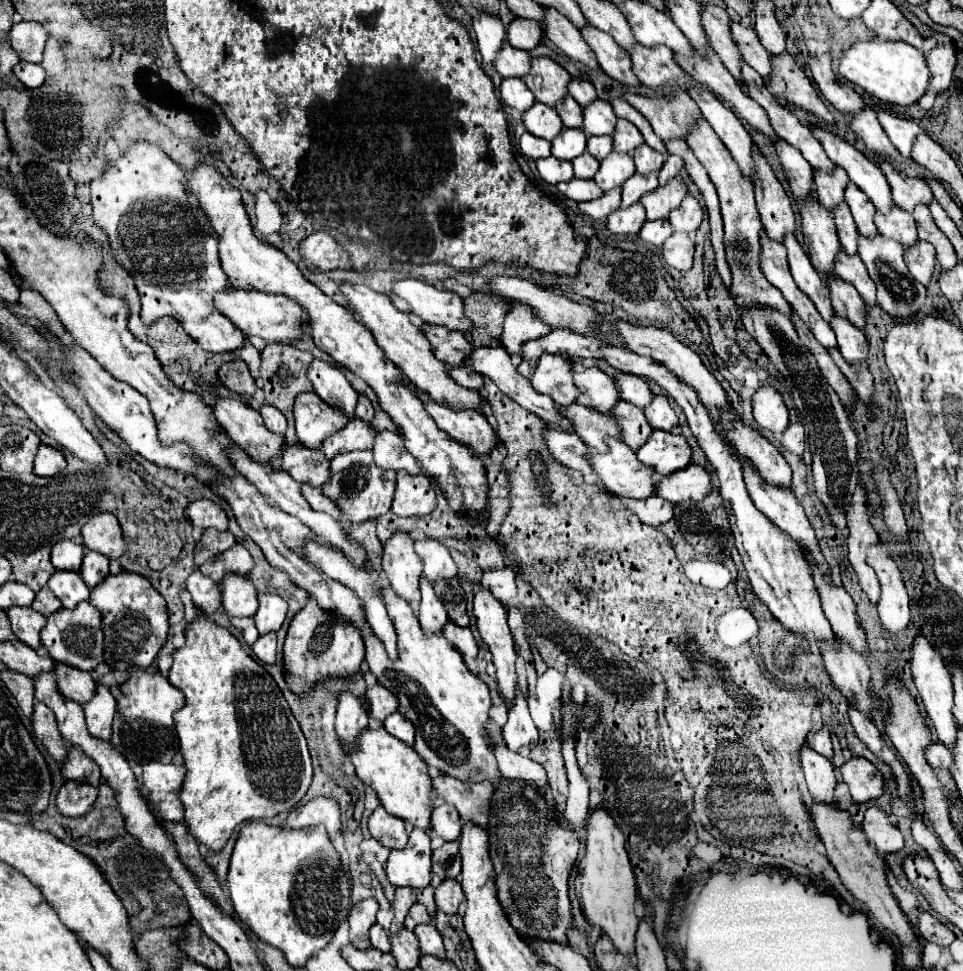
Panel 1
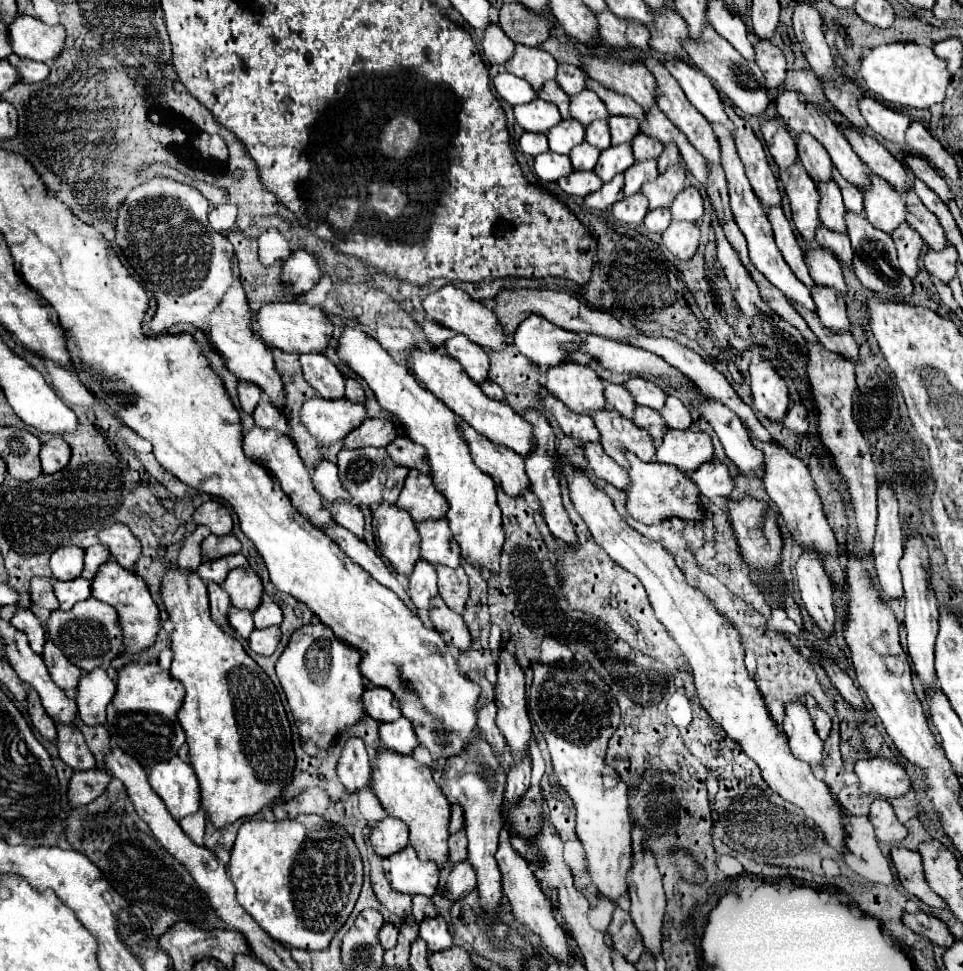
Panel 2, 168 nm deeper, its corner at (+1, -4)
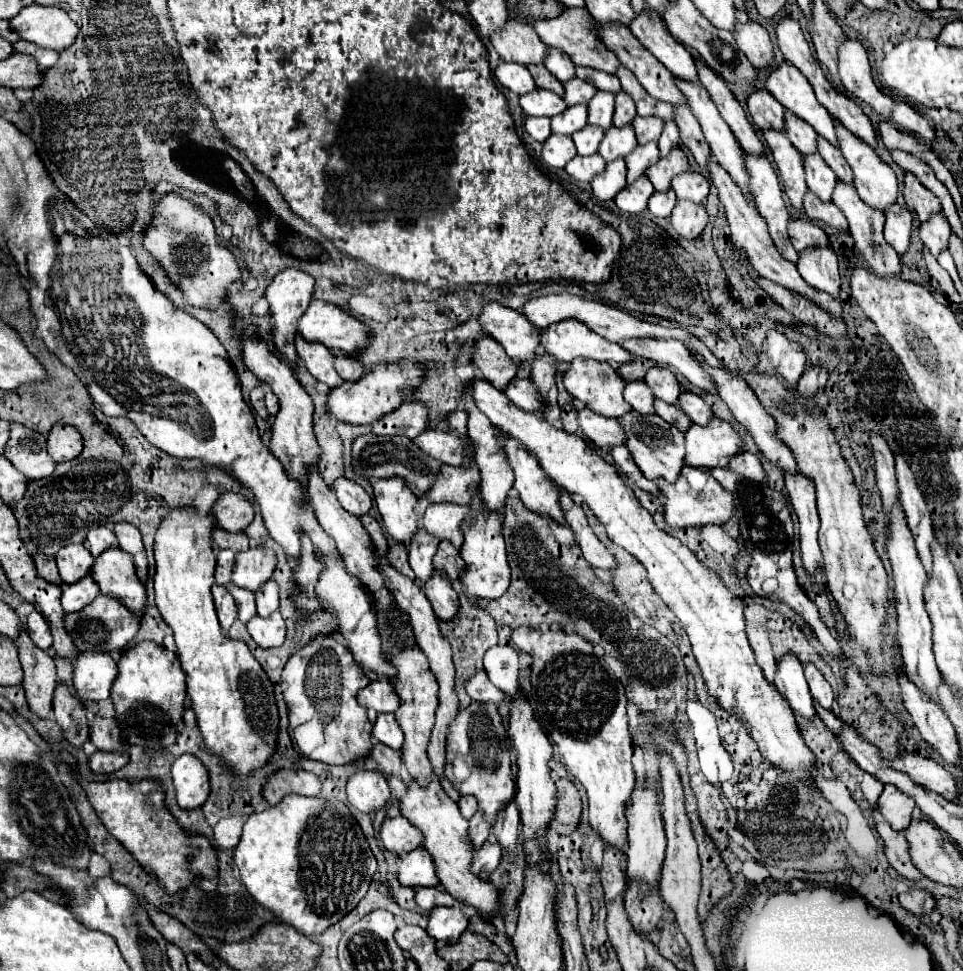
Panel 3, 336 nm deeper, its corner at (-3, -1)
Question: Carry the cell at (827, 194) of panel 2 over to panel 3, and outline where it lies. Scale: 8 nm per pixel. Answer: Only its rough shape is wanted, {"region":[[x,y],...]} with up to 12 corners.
{"region":[[819,153],[803,157],[807,187],[831,201],[837,177]]}

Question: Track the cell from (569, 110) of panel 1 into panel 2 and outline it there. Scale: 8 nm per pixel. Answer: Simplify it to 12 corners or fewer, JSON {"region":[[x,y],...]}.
{"region":[[555,80],[539,92],[541,100],[553,102],[563,120],[571,118],[569,96]]}

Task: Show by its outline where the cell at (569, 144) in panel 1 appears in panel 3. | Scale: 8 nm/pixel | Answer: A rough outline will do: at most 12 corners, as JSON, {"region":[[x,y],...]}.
{"region":[[587,105],[551,117],[551,131],[571,135],[587,125]]}

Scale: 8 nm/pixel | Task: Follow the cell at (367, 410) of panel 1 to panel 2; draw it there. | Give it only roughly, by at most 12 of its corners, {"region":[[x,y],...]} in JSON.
{"region":[[347,378],[345,396],[355,404],[365,404],[363,386]]}

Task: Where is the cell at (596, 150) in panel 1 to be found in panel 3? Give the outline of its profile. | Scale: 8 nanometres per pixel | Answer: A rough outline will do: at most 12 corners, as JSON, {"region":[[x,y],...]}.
{"region":[[597,91],[587,103],[589,123],[611,127],[613,93]]}

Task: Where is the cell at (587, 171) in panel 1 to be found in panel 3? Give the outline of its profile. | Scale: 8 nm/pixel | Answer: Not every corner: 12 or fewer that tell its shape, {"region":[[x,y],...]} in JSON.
{"region":[[585,125],[573,133],[579,155],[597,153],[603,129]]}

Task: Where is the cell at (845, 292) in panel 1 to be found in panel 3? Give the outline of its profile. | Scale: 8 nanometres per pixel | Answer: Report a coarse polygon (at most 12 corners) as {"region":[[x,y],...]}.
{"region":[[789,219],[797,251],[829,243],[823,229],[809,219]]}

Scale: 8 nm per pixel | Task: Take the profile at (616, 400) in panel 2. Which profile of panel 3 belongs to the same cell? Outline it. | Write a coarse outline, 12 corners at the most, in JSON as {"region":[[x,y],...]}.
{"region":[[643,381],[627,383],[625,401],[639,413],[655,413],[655,395]]}

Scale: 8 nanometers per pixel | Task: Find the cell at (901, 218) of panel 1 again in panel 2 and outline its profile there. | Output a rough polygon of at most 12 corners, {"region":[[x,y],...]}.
{"region":[[871,174],[867,220],[891,234],[907,220],[905,200]]}

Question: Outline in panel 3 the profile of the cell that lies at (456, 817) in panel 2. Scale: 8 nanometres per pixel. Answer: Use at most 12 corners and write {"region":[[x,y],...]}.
{"region":[[471,795],[459,799],[459,809],[465,819],[477,813],[477,799]]}

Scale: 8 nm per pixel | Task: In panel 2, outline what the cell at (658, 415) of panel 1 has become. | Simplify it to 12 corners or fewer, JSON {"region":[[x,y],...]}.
{"region":[[669,396],[659,414],[667,428],[691,426],[689,408]]}

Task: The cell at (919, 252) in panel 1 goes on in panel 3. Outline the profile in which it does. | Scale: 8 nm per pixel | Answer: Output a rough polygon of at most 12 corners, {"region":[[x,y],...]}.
{"region":[[885,209],[885,239],[899,255],[909,249],[911,211]]}

